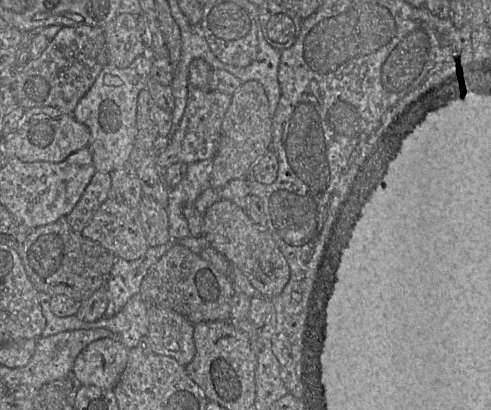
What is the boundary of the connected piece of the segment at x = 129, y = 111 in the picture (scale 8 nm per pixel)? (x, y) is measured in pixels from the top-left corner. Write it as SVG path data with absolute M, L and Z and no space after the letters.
M149 54L138 56L124 69L108 63L77 104L73 116L90 130L89 147L97 171L111 173L129 161L137 135L138 96L147 87L151 68Z

